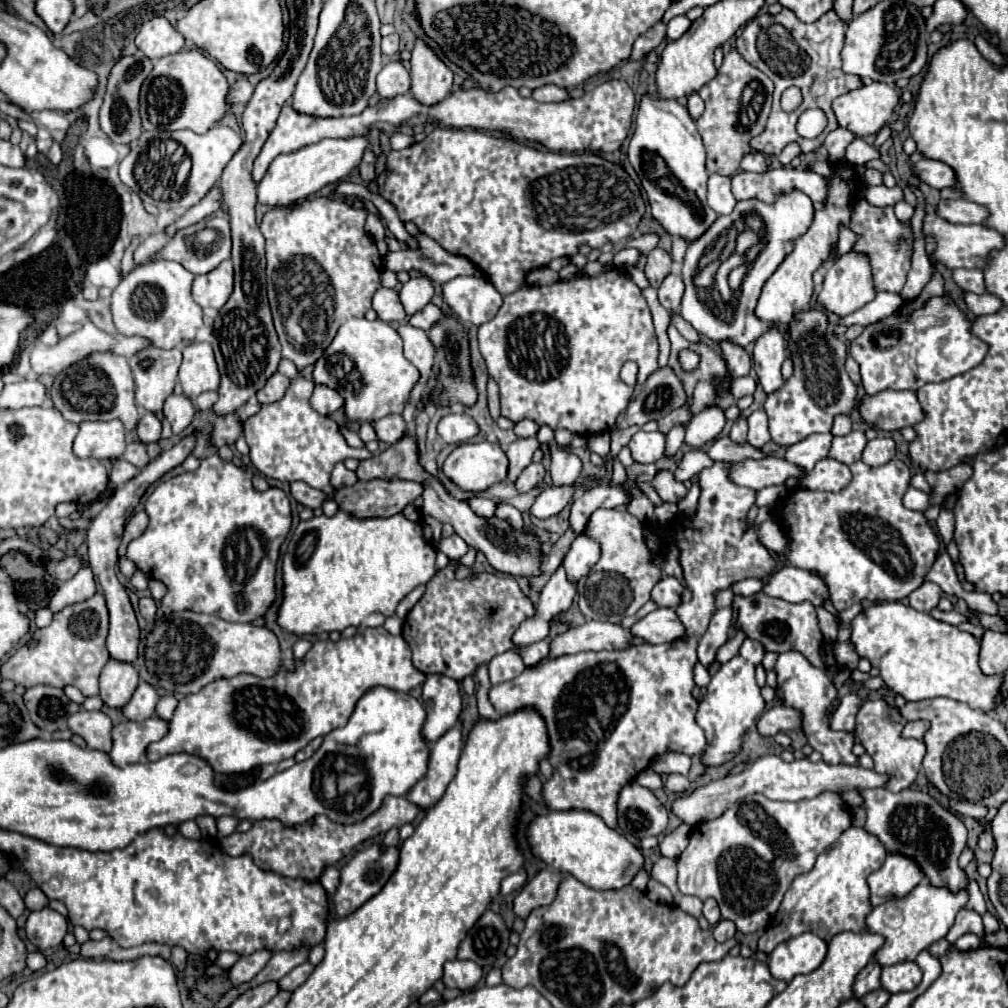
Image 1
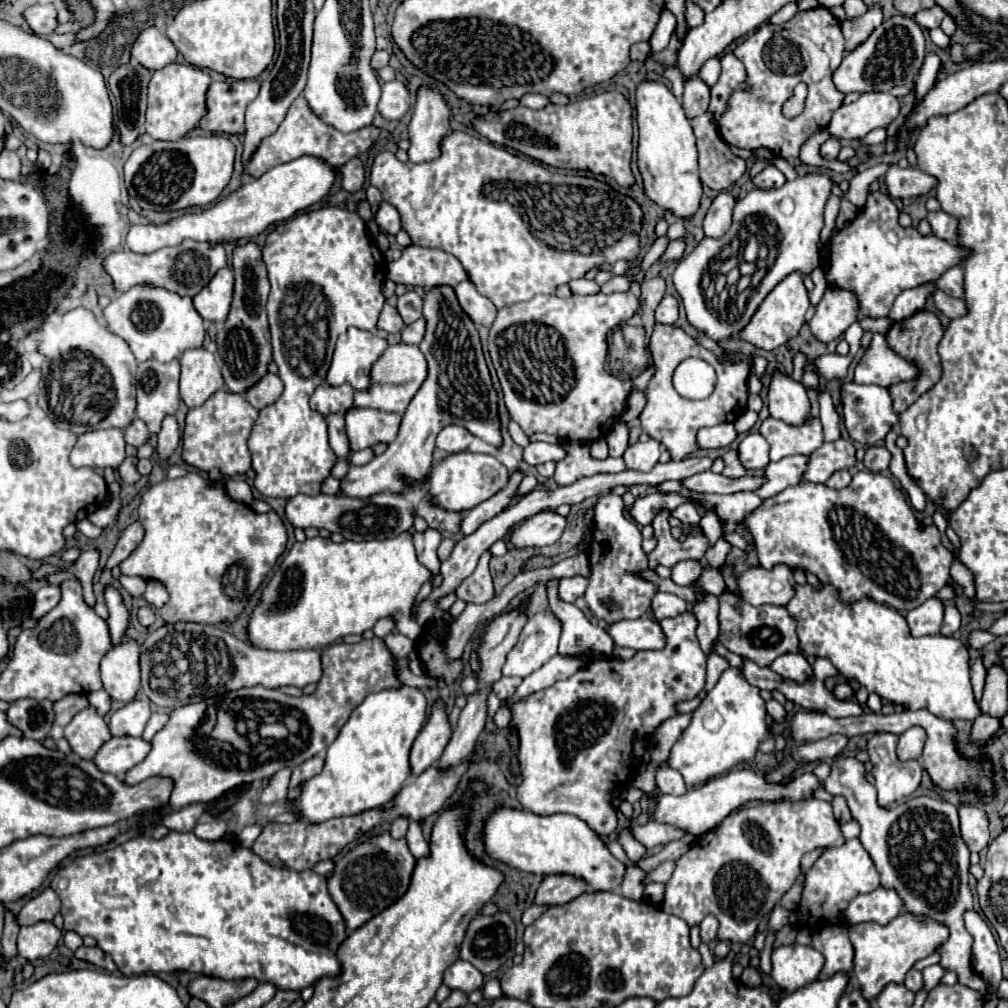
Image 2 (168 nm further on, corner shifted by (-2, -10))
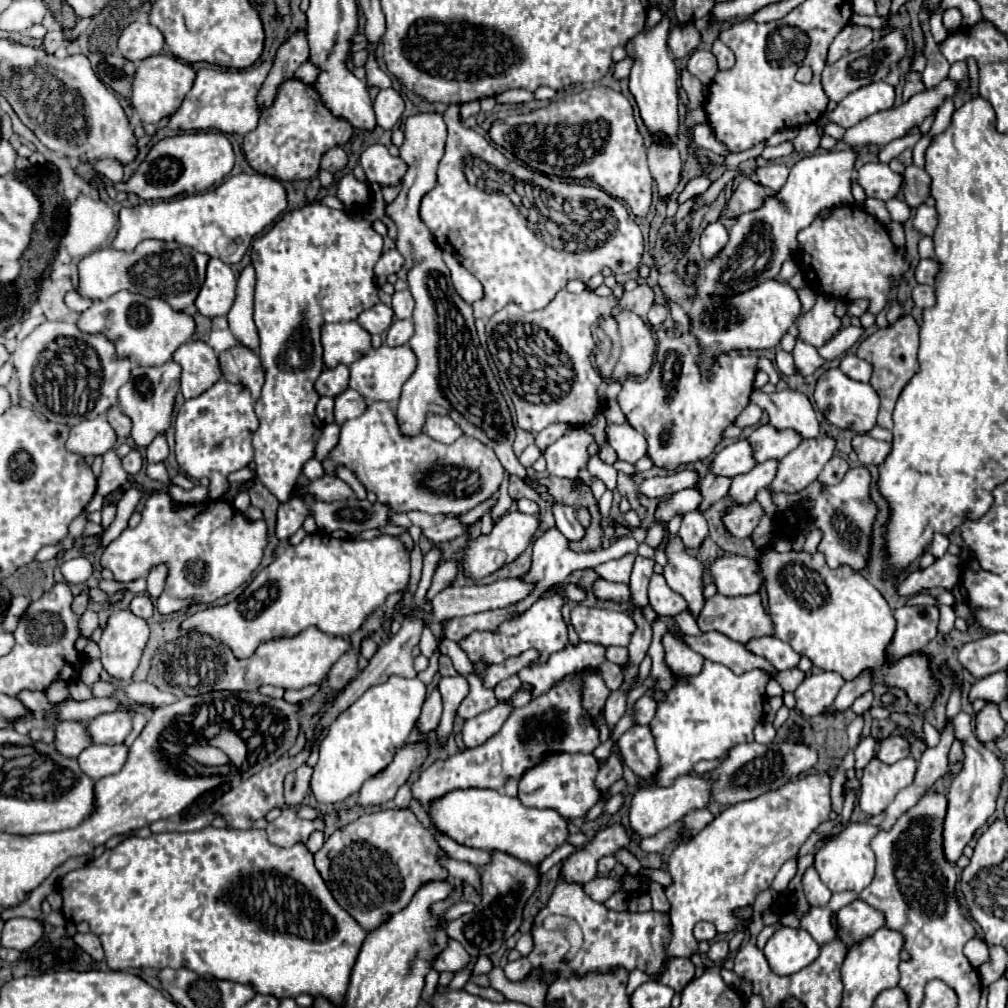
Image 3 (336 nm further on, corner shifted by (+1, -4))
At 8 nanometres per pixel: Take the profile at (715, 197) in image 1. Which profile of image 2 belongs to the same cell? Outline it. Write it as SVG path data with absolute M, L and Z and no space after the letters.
M721 192L713 200L713 204L711 204L711 208L709 208L707 216L705 216L705 222L703 222L703 230L705 230L707 238L717 240L727 232L727 228L731 226L733 206L735 206L735 200L727 192Z

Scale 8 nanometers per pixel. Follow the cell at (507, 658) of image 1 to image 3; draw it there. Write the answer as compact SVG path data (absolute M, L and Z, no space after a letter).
M510 676L510 678L502 680L502 682L494 688L496 698L498 698L498 700L508 700L508 698L516 692L516 686L520 686L520 678L518 678L518 676Z

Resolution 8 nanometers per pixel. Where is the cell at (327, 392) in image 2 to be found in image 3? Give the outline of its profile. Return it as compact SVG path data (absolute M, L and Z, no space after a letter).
M336 366L332 370L324 370L320 378L316 380L314 388L320 396L330 396L336 398L344 390L348 390L348 380L350 380L350 370L348 366Z

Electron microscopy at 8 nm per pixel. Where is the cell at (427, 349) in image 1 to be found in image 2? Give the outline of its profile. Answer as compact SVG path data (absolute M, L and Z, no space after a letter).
M395 344L389 346L383 356L373 364L371 368L371 388L363 392L355 392L355 406L363 408L377 408L377 410L387 410L387 412L397 412L403 414L423 380L427 378L427 362L423 352L417 346L409 344Z

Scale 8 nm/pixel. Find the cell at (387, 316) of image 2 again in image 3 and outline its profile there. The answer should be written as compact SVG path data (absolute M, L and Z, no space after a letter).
M378 302L376 306L372 306L364 314L360 314L358 324L362 328L366 328L370 334L380 334L380 332L390 328L392 320L394 320L394 310L390 306L386 306L386 304Z

